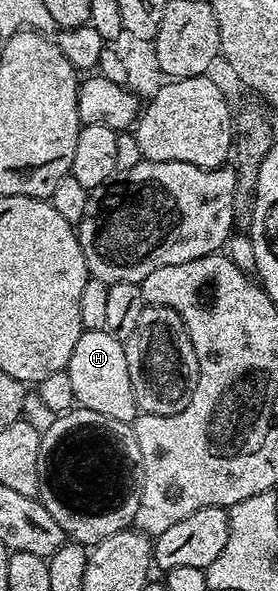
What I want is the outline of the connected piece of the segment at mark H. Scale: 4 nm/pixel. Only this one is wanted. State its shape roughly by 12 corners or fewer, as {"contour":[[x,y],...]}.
{"contour":[[83,331],[64,369],[77,407],[133,425],[126,346]]}

